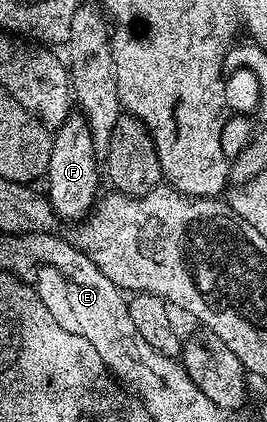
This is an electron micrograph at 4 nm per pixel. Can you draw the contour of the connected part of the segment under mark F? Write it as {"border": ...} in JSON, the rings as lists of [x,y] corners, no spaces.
{"border":[[[82,114],[67,116],[62,126],[54,129],[51,138],[51,153],[45,173],[45,195],[51,207],[60,217],[68,216],[71,222],[82,220],[95,207],[100,195],[99,176],[101,180],[101,157],[95,152],[93,134],[89,134],[89,122]]]}

